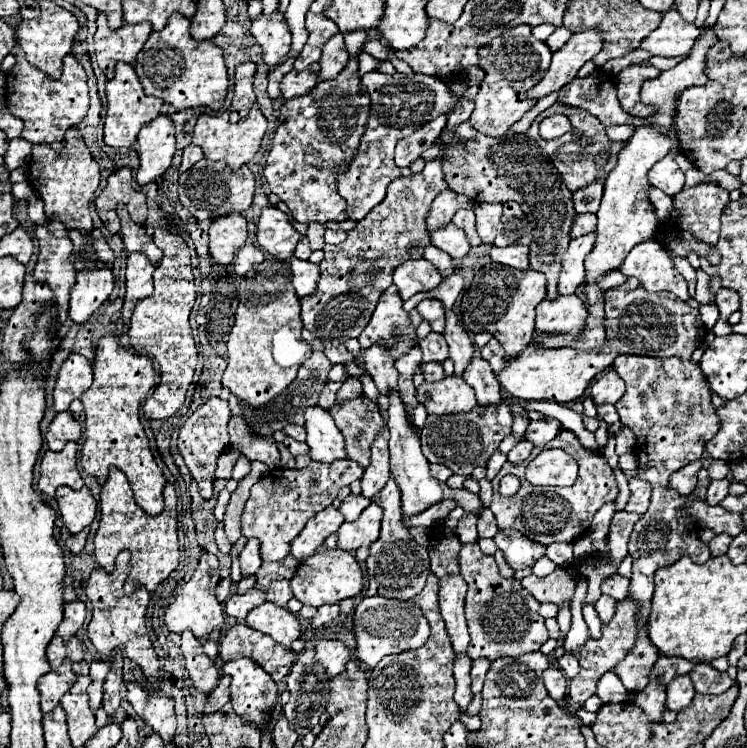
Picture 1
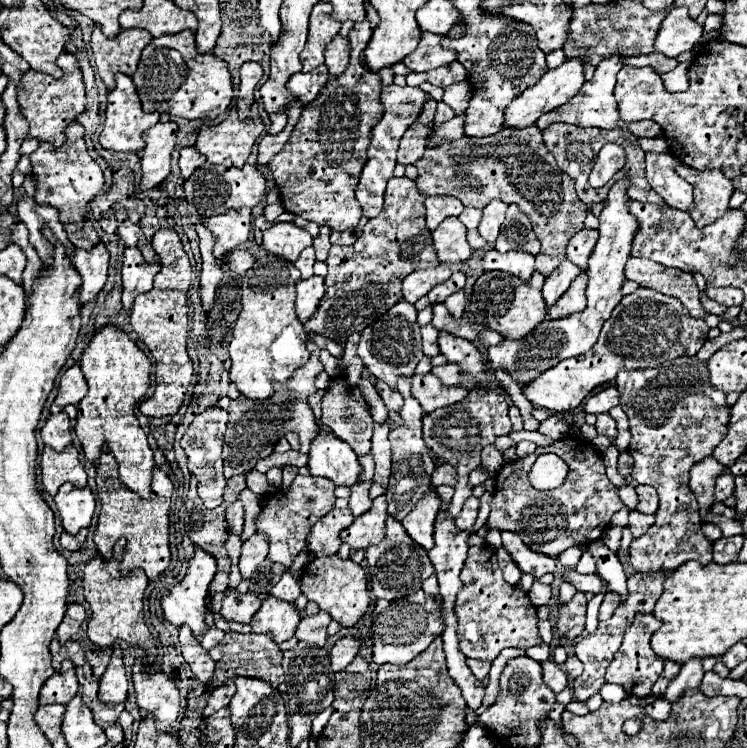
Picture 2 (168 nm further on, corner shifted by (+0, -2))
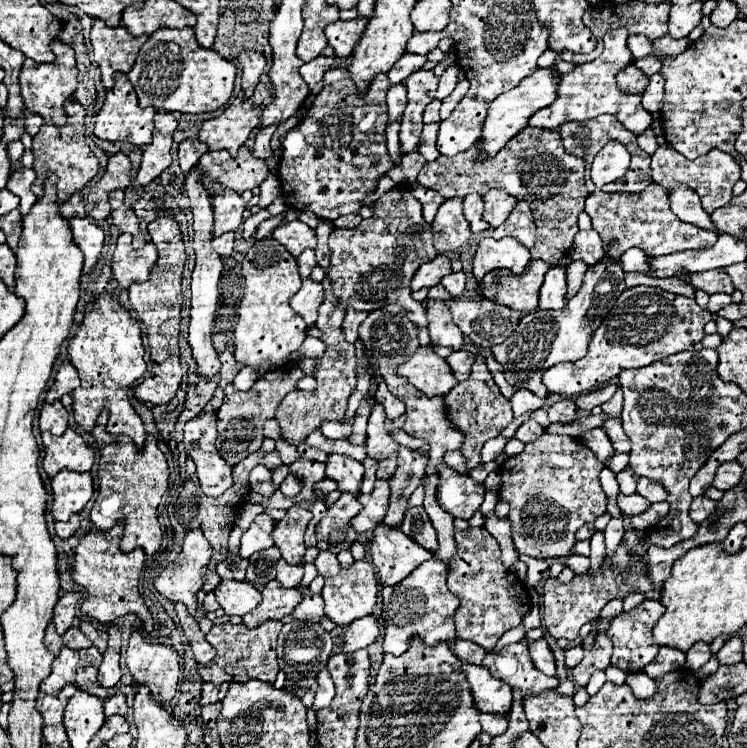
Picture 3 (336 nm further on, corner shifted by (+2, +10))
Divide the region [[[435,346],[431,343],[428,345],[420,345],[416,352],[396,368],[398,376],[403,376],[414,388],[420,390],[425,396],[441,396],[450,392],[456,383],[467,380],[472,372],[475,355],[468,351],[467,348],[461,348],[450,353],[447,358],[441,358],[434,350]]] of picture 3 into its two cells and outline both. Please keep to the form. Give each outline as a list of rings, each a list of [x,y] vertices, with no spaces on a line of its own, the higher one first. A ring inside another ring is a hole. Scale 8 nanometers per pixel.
[[[431,343],[418,346],[406,362],[397,366],[396,372],[425,396],[444,397],[459,380],[452,374],[446,358],[441,358],[434,348]]]
[[[465,347],[455,350],[447,356],[447,364],[449,364],[456,380],[462,382],[470,377],[475,357],[476,356]]]

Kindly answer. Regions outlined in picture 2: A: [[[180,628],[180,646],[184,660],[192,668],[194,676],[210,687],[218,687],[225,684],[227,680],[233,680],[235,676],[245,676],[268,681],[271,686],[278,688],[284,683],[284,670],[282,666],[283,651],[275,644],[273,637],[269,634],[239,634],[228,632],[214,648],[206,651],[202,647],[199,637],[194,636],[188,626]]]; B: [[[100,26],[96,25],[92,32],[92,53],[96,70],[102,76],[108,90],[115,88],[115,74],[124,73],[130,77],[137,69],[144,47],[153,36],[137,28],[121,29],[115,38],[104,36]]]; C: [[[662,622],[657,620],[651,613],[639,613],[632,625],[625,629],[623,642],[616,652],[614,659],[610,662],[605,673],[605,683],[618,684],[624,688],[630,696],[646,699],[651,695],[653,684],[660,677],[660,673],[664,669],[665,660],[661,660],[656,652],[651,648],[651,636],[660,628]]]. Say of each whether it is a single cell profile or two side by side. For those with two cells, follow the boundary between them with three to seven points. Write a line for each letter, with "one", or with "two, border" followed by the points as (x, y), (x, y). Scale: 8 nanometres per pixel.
A: two, border (208, 651), (207, 654), (214, 662), (209, 684)
B: one
C: one

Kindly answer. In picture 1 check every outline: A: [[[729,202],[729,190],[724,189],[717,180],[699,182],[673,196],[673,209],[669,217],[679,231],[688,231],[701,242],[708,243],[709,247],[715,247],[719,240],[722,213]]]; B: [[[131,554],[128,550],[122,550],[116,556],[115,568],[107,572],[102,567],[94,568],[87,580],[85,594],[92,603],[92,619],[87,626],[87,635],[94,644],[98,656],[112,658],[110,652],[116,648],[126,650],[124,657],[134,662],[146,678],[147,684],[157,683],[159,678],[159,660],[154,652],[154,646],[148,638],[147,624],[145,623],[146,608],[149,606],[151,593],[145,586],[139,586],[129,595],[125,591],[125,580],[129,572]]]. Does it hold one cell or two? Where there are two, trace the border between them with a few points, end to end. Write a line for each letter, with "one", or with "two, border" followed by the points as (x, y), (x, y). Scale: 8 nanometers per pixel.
A: one
B: one

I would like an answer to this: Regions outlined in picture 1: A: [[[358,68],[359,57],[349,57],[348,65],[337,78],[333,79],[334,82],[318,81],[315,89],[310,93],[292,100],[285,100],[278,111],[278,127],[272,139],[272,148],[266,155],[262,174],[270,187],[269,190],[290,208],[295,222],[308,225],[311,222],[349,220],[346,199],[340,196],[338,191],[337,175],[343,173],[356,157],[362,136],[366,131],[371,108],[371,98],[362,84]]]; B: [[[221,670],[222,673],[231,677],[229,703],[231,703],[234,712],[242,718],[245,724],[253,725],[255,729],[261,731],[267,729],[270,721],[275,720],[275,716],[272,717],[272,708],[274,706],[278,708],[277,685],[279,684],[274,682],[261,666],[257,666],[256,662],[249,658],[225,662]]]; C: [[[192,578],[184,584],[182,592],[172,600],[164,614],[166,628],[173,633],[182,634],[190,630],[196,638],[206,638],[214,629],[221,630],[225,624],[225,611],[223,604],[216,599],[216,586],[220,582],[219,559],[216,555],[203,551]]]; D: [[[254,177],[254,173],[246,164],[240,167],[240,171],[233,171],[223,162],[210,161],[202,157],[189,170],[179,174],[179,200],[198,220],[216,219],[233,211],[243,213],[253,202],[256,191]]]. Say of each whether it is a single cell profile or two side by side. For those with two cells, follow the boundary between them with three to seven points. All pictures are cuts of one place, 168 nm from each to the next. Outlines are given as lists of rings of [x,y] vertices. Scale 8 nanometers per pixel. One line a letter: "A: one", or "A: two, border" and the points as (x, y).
A: one
B: one
C: one
D: one

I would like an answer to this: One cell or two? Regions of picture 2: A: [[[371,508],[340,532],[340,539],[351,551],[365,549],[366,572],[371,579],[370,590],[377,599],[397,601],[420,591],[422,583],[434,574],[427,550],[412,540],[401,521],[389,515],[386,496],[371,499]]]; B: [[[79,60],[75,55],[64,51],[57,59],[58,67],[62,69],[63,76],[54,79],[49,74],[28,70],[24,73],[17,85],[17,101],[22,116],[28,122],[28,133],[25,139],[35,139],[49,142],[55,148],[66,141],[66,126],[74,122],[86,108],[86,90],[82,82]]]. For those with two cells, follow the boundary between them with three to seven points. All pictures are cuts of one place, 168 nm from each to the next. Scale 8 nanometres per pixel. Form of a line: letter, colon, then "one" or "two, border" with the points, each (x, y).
A: two, border (389, 515), (384, 522), (384, 537), (376, 544), (371, 544), (364, 548)
B: one

